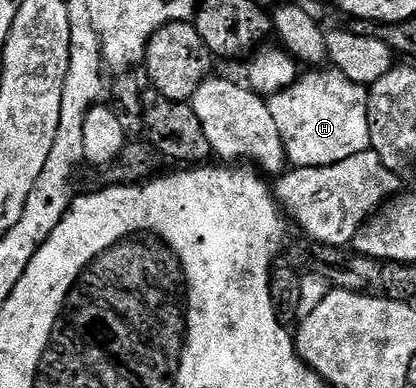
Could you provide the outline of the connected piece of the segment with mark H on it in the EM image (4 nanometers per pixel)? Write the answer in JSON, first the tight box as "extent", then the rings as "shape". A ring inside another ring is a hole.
{"extent":[267,72,370,167],"shape":[[[338,72],[307,73],[296,78],[289,88],[267,98],[267,107],[281,134],[288,163],[292,167],[328,166],[370,150],[368,87],[358,86]]]}

